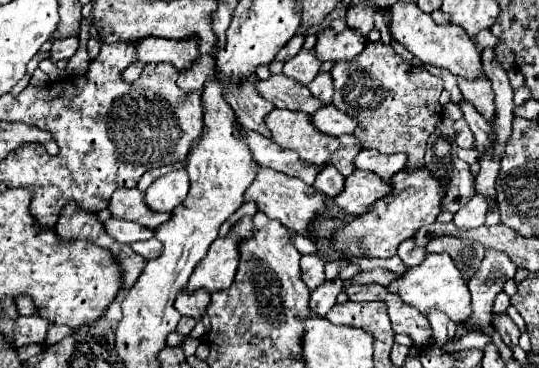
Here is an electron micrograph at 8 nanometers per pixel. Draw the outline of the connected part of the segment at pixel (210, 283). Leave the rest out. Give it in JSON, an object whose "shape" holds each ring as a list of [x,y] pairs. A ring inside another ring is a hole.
{"shape":[[[243,217],[227,237],[217,237],[211,243],[205,259],[201,259],[201,263],[195,267],[187,283],[189,293],[197,289],[207,289],[209,293],[215,293],[227,289],[233,283],[239,263],[237,247],[241,239],[247,239],[251,235],[251,227],[251,219]]]}

